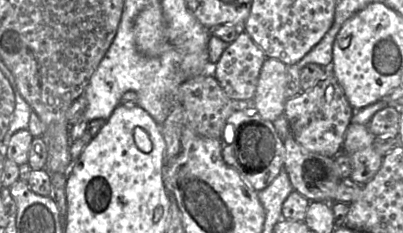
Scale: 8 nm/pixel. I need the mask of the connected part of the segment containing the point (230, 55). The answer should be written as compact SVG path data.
M240 28L237 38L228 44L215 64L214 77L231 99L253 99L265 58L262 49Z

